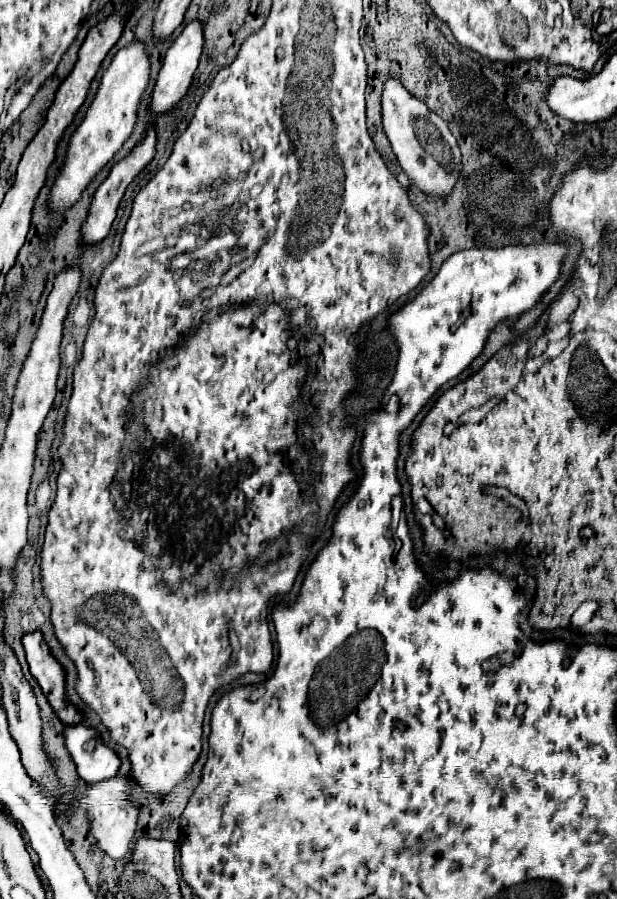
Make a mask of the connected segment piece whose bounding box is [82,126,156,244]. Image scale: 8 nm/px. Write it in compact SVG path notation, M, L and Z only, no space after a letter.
M152 126L152 128L148 128L148 132L146 132L146 136L142 138L142 142L140 142L126 158L122 158L120 162L116 162L116 164L112 166L108 178L98 186L98 190L96 190L96 194L94 194L94 200L92 200L92 206L90 206L90 212L88 212L88 218L86 218L84 226L82 226L82 236L84 236L84 240L86 240L88 244L100 242L100 240L110 232L110 226L112 226L112 222L114 222L114 218L116 218L118 204L120 204L120 200L122 200L122 196L124 196L128 184L130 184L130 182L138 176L138 172L154 158L154 154L156 154L156 128Z

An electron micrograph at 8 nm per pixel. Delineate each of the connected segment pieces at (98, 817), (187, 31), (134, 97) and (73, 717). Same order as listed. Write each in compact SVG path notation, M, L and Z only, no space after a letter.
M116 776L112 780L104 780L98 784L90 784L86 792L86 804L88 804L88 818L92 822L92 834L98 842L98 848L102 848L110 858L124 860L130 852L130 844L134 840L134 834L138 830L138 806L132 800L132 786L126 778Z
M192 20L166 52L164 66L158 74L158 80L156 80L156 86L154 86L154 92L152 92L152 102L150 102L150 114L152 116L168 112L186 94L186 90L192 82L192 76L198 68L198 58L202 54L202 48L204 48L204 24L200 20Z
M134 40L132 44L116 52L110 68L104 72L100 80L100 88L82 124L76 128L76 132L70 138L66 162L50 192L50 204L56 210L64 210L72 206L80 198L82 190L96 176L96 172L102 170L112 160L112 156L122 148L122 144L132 136L136 120L138 120L138 108L140 108L142 96L150 84L150 70L152 70L152 62L144 42Z
M30 632L22 638L30 674L40 684L52 710L64 724L84 724L84 714L66 698L66 672L50 654L40 632Z

